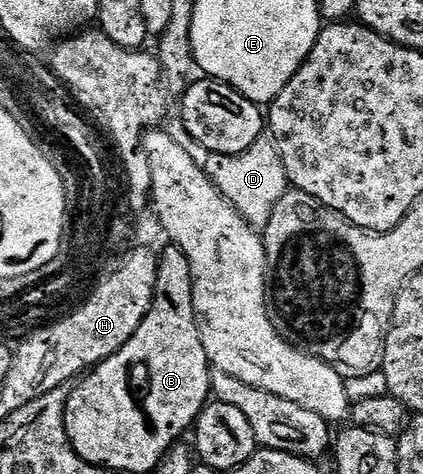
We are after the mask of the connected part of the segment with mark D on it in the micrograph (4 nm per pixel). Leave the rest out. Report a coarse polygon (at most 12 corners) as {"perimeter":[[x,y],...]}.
{"perimeter":[[272,139],[243,155],[208,153],[203,167],[252,224],[289,191]]}

